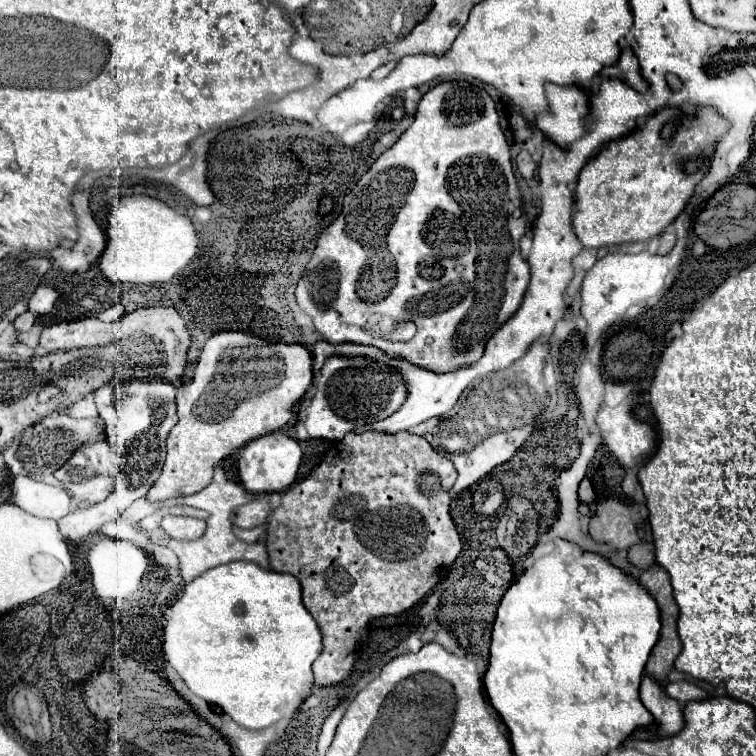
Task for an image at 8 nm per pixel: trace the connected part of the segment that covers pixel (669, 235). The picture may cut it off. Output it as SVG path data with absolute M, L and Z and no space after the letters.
M666 230L658 236L658 250L656 254L668 254L676 244L676 234L672 230Z

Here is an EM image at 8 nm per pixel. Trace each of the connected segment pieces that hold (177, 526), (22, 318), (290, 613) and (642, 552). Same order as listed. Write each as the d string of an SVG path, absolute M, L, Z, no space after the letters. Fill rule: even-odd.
M170 516L170 524L164 524L166 534L176 540L198 538L204 532L204 528L206 528L204 520L186 518L186 516Z
M24 312L24 314L20 314L18 318L16 318L16 330L18 332L26 332L26 330L30 330L32 326L34 326L34 322L36 322L36 314L32 314L32 312Z
M232 562L232 572L240 576L240 588L236 590L234 586L234 596L228 594L228 574L226 580L222 580L214 572L214 586L206 586L206 574L194 578L184 586L184 594L180 594L174 604L162 608L166 618L162 650L166 662L196 696L220 706L236 724L248 730L262 730L282 718L290 720L298 706L310 696L314 684L312 662L322 652L322 636L318 624L302 604L302 588L292 574L284 574L282 580L282 574L264 570L254 562ZM262 576L270 576L270 586L262 586Z
M638 544L628 550L628 562L640 570L646 570L654 564L654 546L652 544Z

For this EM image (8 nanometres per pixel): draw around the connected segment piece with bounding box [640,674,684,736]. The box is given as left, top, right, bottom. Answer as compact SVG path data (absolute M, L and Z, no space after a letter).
M646 674L642 676L640 684L640 700L654 716L654 724L648 728L650 732L658 736L672 736L680 730L680 726L684 726L680 702L668 698L660 684L650 680L650 676Z

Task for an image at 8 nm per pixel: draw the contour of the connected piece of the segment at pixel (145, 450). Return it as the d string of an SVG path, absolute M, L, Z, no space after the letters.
M118 380L104 384L96 390L96 404L100 418L106 424L108 442L112 452L120 458L120 472L126 482L140 492L140 496L150 488L150 484L160 476L164 456L166 456L166 438L176 418L176 388L162 380L132 380L122 384Z

